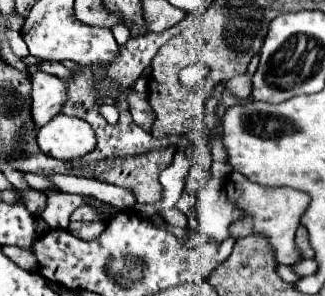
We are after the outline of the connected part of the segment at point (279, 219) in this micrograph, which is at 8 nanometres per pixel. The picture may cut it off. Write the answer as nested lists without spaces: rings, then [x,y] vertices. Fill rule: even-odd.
[[[233,171],[229,175],[229,183],[233,185],[233,203],[245,213],[245,217],[241,221],[237,221],[233,225],[233,235],[235,237],[247,237],[247,235],[263,235],[269,245],[273,247],[273,253],[277,257],[279,263],[283,265],[291,265],[295,261],[299,261],[299,253],[295,249],[295,229],[299,227],[299,219],[303,215],[303,211],[307,209],[309,203],[309,195],[291,187],[265,187],[259,183],[249,181],[245,175],[239,175],[237,171]]]

